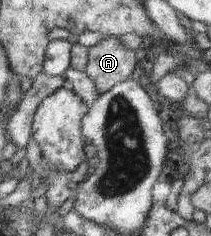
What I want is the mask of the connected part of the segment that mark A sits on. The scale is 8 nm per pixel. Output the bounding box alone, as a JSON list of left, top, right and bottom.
[84,36,136,94]

